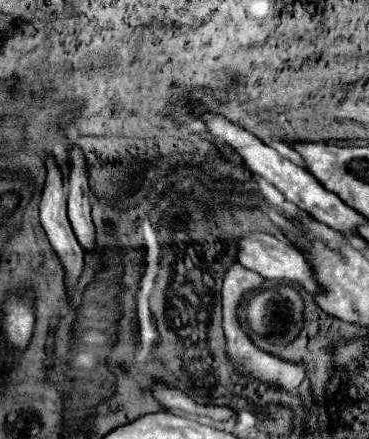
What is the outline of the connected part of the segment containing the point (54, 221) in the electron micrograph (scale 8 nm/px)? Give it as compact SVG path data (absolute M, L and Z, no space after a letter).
M46 156L46 184L44 184L44 190L42 190L42 200L40 200L40 222L42 222L42 228L46 230L48 234L48 240L52 244L52 248L56 250L56 254L60 256L64 268L68 270L68 282L74 284L82 272L82 266L84 266L84 252L82 252L82 246L78 244L74 232L72 232L72 226L68 222L68 216L66 216L66 198L64 198L64 176L62 176L62 170L58 168L56 160L52 156Z

